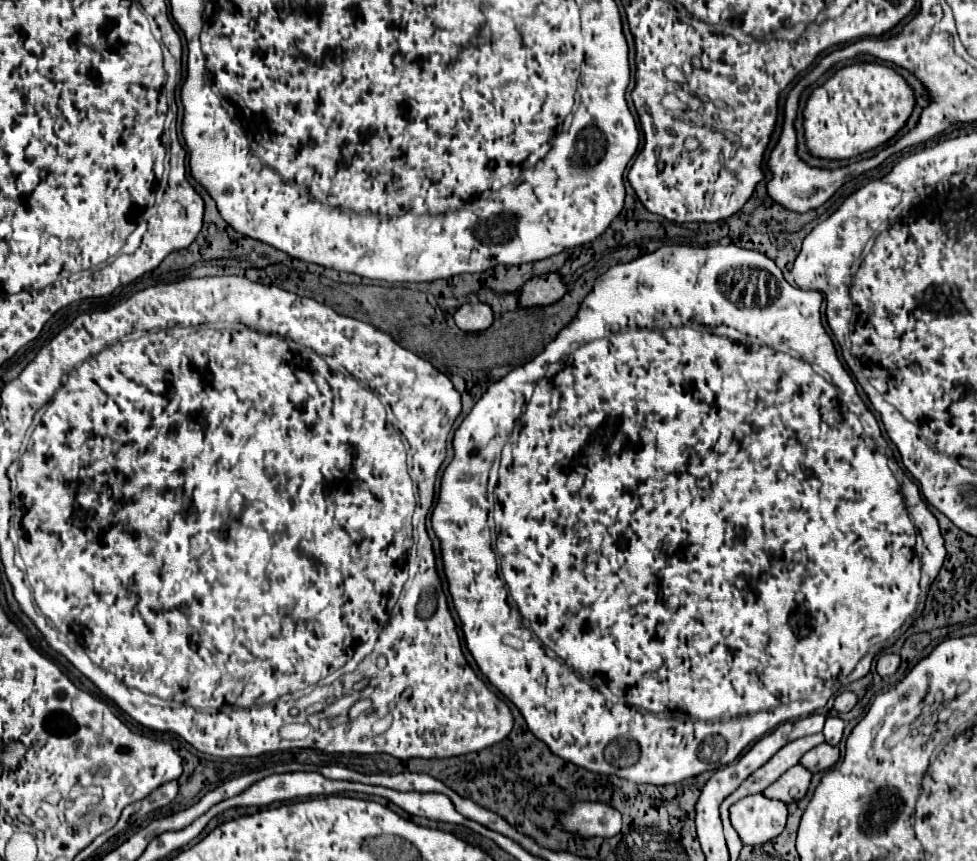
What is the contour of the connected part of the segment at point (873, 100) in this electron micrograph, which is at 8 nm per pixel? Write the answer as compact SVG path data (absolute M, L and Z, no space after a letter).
M874 61L846 65L806 99L802 115L808 153L818 159L844 161L878 149L906 125L914 107L914 89L896 69Z

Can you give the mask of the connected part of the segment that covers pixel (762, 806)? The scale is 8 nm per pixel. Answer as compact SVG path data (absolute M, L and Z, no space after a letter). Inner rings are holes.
M750 795L730 807L730 821L744 845L762 845L786 827L786 805L764 795Z

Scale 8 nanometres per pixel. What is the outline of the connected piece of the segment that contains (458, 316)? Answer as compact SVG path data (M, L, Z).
M488 303L476 307L460 307L454 313L454 321L462 331L484 331L494 323L494 311Z

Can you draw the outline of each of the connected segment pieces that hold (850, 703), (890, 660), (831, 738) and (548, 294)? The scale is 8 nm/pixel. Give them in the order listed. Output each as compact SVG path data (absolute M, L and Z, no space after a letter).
M844 691L844 693L840 693L840 695L836 697L836 701L834 701L834 709L840 711L840 713L850 711L850 709L856 705L856 701L858 701L858 697L856 697L852 691Z
M884 653L884 655L880 655L880 659L876 663L876 669L882 677L894 675L898 667L900 667L900 655L898 653Z
M828 717L822 733L826 737L826 743L838 745L840 739L842 739L842 735L844 735L844 721L840 717Z
M546 273L532 277L520 293L520 305L532 307L532 305L550 305L556 303L566 293L566 283L560 273Z

